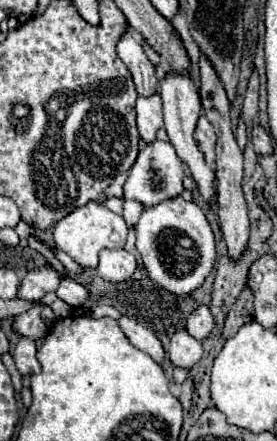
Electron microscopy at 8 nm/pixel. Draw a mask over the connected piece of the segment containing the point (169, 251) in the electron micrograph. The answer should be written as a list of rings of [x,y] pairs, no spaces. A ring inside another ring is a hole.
[[[182,196],[144,208],[136,224],[136,248],[150,280],[176,296],[184,296],[200,288],[216,260],[216,242],[204,212],[194,202],[186,202]]]

